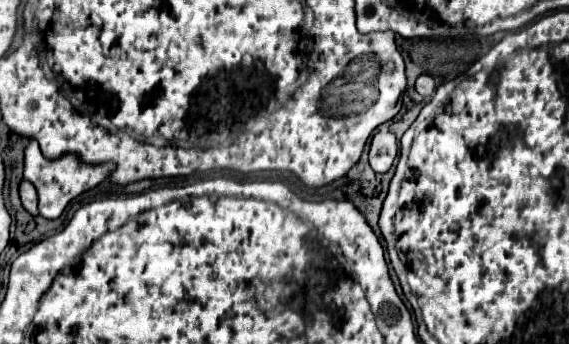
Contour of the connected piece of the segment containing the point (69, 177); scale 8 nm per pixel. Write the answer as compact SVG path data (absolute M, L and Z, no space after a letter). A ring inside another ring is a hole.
M35 140L29 142L29 146L25 148L25 180L29 180L35 188L37 188L37 194L39 194L39 214L49 218L49 220L55 220L61 216L61 212L65 210L65 206L77 198L81 192L97 186L99 182L103 182L111 172L111 164L97 164L97 166L91 166L91 164L83 164L79 158L75 158L73 154L65 154L57 160L47 160L41 150L39 150L39 144Z

